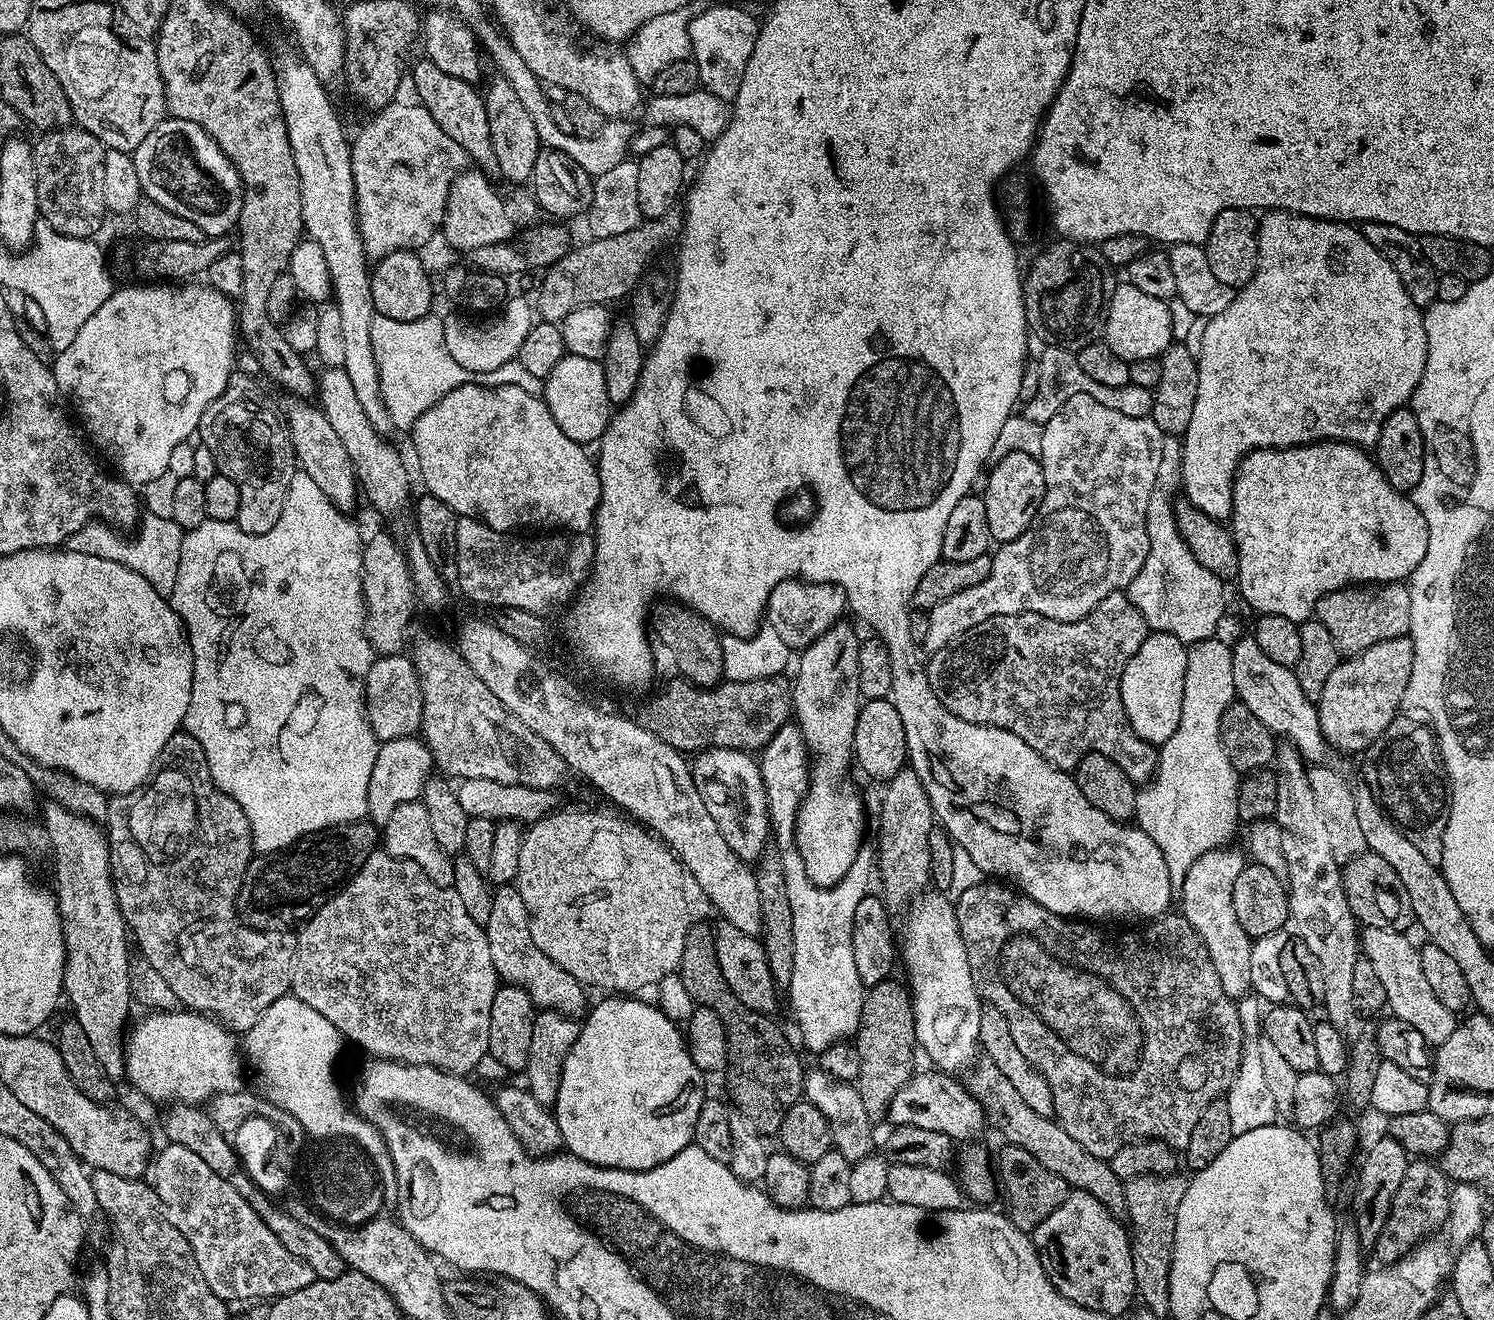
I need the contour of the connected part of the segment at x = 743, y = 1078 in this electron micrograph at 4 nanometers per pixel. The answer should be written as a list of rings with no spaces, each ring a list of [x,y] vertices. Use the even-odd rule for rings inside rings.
[[[696,923],[689,927],[678,975],[693,1005],[714,1010],[724,1023],[728,1035],[727,1099],[746,1114],[765,1137],[775,1137],[790,1106],[803,1097],[805,1065],[800,1065],[795,1050],[788,1045],[783,1030],[772,1021],[773,1017],[742,1006],[730,986],[726,986],[726,978],[722,978],[718,966],[716,938],[711,927]]]

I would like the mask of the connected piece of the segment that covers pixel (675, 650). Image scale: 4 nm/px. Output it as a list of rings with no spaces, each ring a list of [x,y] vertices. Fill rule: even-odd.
[[[660,602],[655,605],[651,613],[651,623],[656,623],[656,636],[668,643],[672,651],[672,660],[683,679],[699,688],[714,688],[725,679],[724,663],[722,662],[721,637],[718,629],[706,619],[700,616],[694,609],[679,602]]]

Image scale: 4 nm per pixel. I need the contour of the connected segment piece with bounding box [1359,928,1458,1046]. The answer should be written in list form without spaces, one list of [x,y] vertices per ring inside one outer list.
[[[1364,928],[1359,942],[1363,959],[1368,960],[1370,966],[1374,966],[1374,971],[1382,981],[1382,987],[1386,989],[1387,1007],[1390,1012],[1392,1008],[1391,1015],[1402,1022],[1410,1022],[1410,1026],[1414,1026],[1414,1030],[1418,1030],[1418,1034],[1422,1034],[1422,1038],[1426,1038],[1430,1046],[1435,1046],[1450,1038],[1450,1034],[1456,1029],[1458,1016],[1446,1006],[1442,1006],[1438,998],[1434,998],[1434,990],[1430,990],[1429,984],[1426,983],[1426,974],[1422,974],[1422,962],[1417,945],[1412,945],[1408,938],[1405,933],[1395,932],[1393,928]]]

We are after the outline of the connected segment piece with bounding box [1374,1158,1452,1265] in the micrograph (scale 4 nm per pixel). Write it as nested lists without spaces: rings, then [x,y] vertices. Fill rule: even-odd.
[[[1428,1158],[1413,1159],[1406,1166],[1406,1174],[1402,1174],[1402,1186],[1398,1186],[1398,1194],[1394,1194],[1386,1226],[1382,1226],[1382,1234],[1376,1239],[1374,1255],[1380,1259],[1377,1261],[1381,1265],[1398,1262],[1421,1240],[1439,1232],[1451,1212],[1452,1188],[1444,1169]]]

